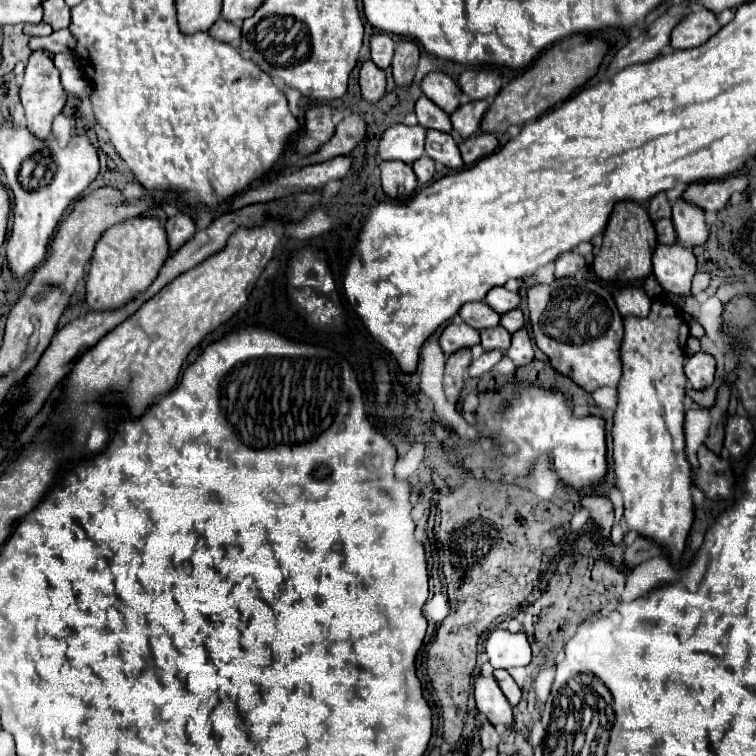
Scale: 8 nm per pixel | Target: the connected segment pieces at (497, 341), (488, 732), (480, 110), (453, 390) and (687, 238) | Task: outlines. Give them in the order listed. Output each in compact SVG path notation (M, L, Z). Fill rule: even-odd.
M502 326L480 330L480 336L482 336L484 350L502 350L502 352L506 352L510 348L510 334Z
M488 722L482 724L480 738L482 738L482 748L484 748L484 750L488 750L488 748L498 748L498 744L500 744L500 736L498 736L498 732L496 732L494 726L488 724Z
M476 100L476 102L466 102L462 106L458 106L456 112L450 114L452 126L456 132L460 132L462 138L470 138L478 132L480 120L484 116L484 112L488 110L488 102L486 100Z
M460 348L448 356L444 370L444 392L450 402L458 402L460 390L464 386L464 370L470 366L470 362L472 362L470 348Z
M676 200L672 204L672 222L676 228L678 244L694 248L706 242L708 226L704 222L704 212L700 212L700 208L692 208L692 204Z

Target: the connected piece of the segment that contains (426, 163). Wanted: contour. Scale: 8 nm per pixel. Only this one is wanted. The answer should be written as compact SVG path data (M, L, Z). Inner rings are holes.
M428 156L418 158L418 160L412 164L412 168L414 168L414 172L416 172L416 178L418 178L420 186L428 184L428 182L432 180L432 176L434 176L434 160L428 158Z

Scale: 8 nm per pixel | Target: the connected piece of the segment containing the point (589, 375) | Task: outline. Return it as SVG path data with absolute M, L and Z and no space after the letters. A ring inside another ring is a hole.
M566 252L556 260L556 278L552 284L538 284L528 290L530 322L538 348L550 358L550 364L570 376L586 392L600 386L618 386L622 376L620 342L624 338L624 320L616 308L612 290L600 282L574 276L584 268L584 258ZM574 276L574 278L566 278Z

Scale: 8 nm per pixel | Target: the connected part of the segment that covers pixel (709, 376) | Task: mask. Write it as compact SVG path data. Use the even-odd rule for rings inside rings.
M696 352L686 362L686 378L692 388L704 390L714 384L714 372L716 372L716 360L712 354Z

